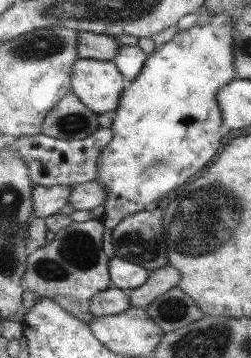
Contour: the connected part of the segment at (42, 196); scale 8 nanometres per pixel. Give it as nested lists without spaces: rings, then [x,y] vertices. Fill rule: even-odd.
[[[69,185],[34,186],[32,189],[32,215],[38,218],[59,213],[59,209],[68,203]]]

